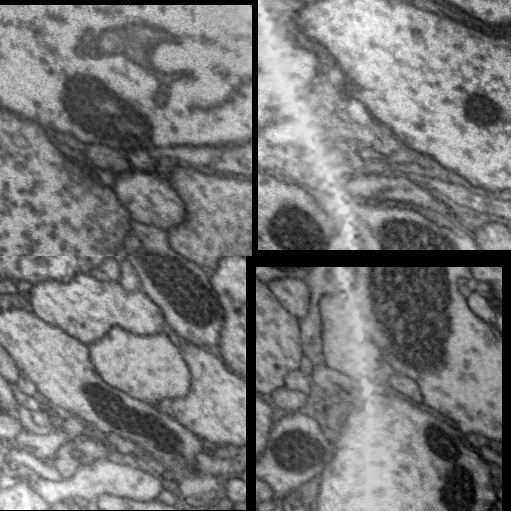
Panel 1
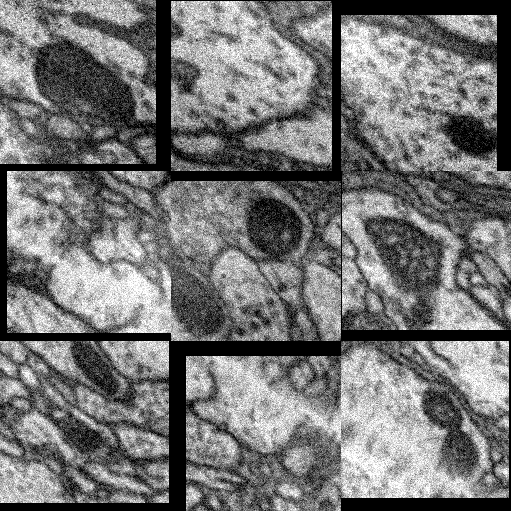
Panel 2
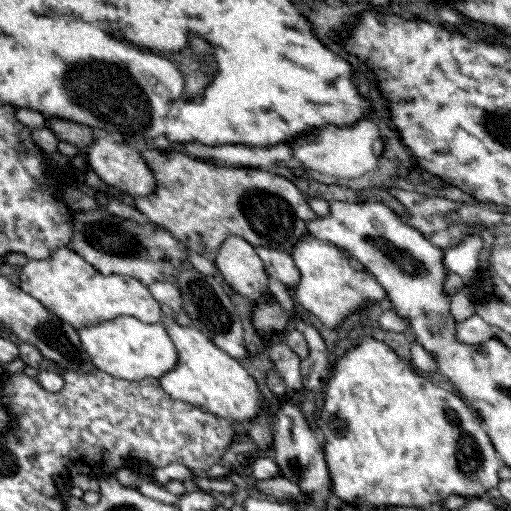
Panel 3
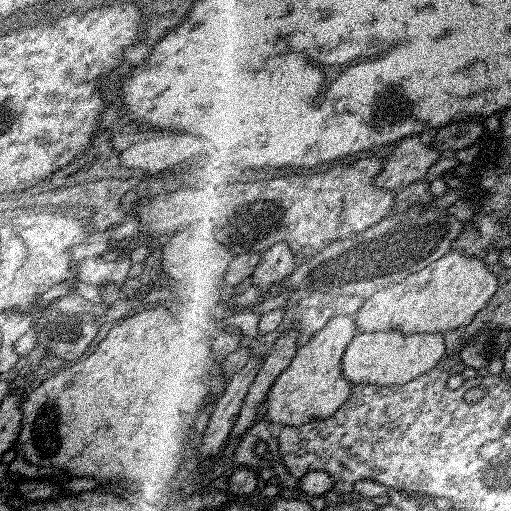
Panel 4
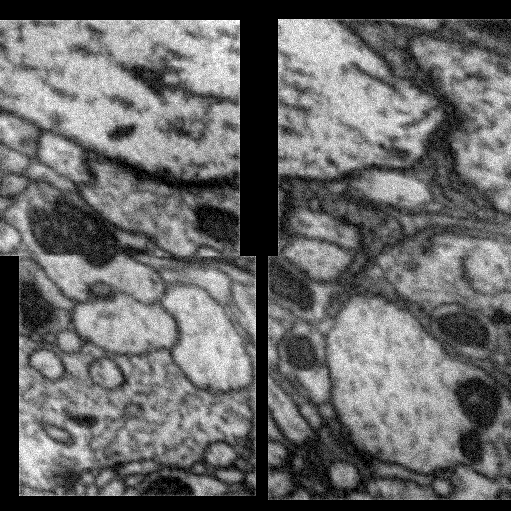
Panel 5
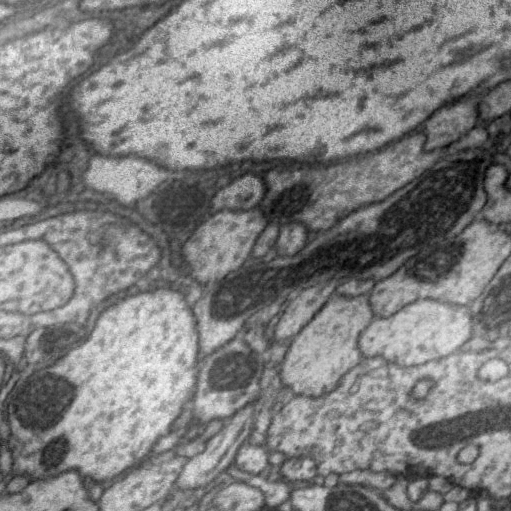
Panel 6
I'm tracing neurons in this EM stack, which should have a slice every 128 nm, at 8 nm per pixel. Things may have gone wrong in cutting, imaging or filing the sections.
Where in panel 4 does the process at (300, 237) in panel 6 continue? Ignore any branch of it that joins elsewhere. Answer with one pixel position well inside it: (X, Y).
(276, 262)

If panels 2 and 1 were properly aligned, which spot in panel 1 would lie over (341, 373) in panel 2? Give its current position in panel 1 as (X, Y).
(347, 411)

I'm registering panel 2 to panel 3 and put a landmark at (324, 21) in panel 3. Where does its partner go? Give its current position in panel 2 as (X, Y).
(305, 16)

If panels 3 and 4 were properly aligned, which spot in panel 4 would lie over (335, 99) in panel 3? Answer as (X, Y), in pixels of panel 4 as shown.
(178, 87)

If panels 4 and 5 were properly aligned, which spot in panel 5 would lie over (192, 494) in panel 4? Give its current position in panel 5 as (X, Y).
(327, 470)

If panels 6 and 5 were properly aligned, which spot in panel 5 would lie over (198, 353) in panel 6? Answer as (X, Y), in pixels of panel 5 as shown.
(324, 341)

